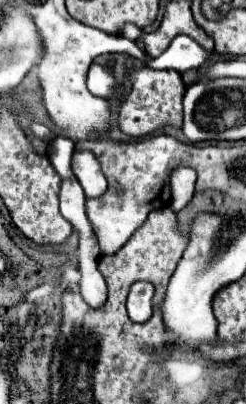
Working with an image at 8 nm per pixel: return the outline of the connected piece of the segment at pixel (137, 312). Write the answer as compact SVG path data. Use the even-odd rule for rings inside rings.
M134 283L128 293L128 315L132 321L148 321L152 317L152 283Z

